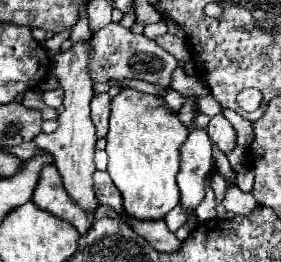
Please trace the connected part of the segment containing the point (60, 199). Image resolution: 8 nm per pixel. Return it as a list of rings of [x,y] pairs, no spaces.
[[[48,164],[40,172],[32,200],[40,208],[44,208],[44,210],[52,212],[54,216],[70,222],[80,234],[86,234],[94,222],[94,210],[88,212],[88,210],[76,206],[76,202],[72,202],[72,198],[64,190],[60,172],[56,170],[54,164]]]

